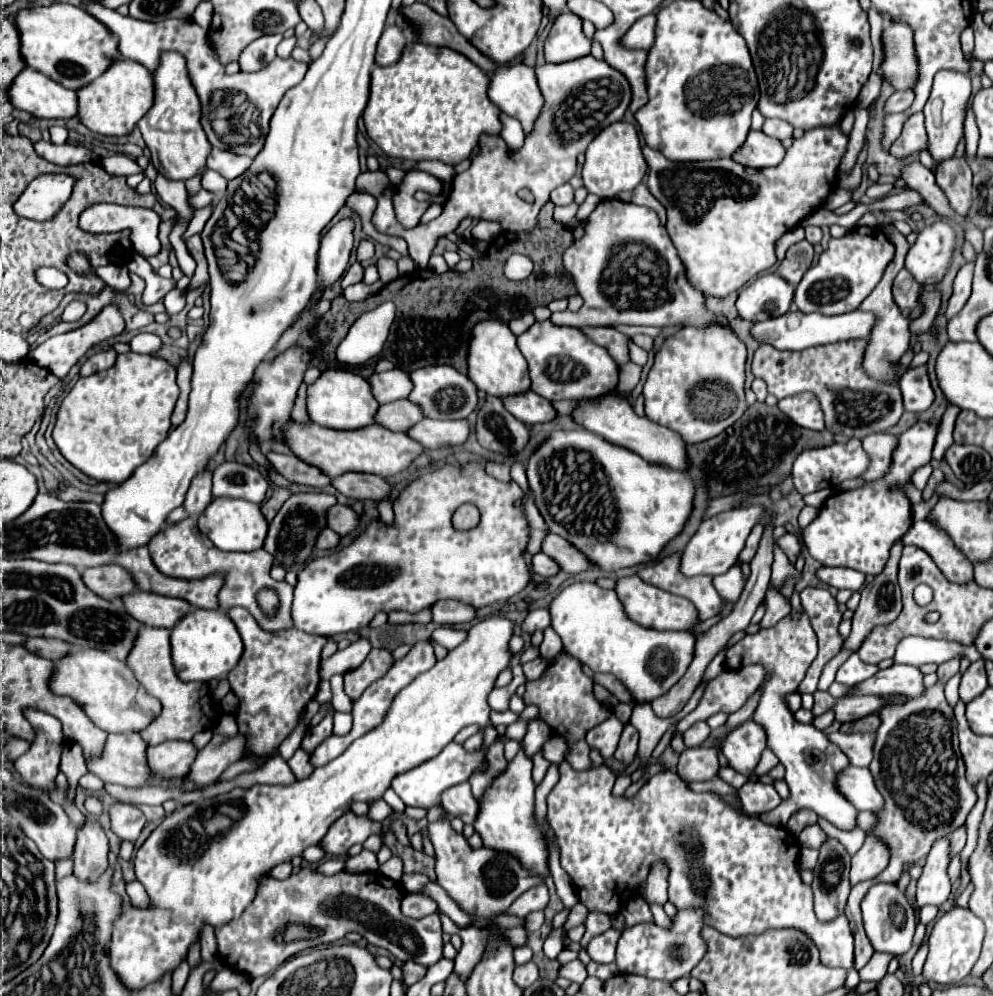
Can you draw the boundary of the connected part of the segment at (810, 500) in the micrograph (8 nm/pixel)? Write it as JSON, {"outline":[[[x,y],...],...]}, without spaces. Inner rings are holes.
{"outline":[[[822,489],[822,491],[814,491],[810,495],[804,495],[804,503],[812,505],[812,507],[820,507],[834,491],[832,489]]]}

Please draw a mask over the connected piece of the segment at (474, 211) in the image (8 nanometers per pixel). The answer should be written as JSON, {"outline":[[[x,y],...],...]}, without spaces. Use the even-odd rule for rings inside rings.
{"outline":[[[592,55],[566,63],[544,63],[542,67],[536,67],[536,77],[546,101],[546,109],[542,109],[534,137],[526,137],[518,151],[510,151],[502,137],[482,137],[480,153],[472,159],[470,169],[454,177],[454,185],[448,201],[444,203],[442,215],[428,225],[418,225],[408,231],[400,227],[391,200],[393,187],[382,171],[366,171],[358,177],[356,189],[372,193],[378,199],[378,207],[372,217],[376,229],[390,235],[402,235],[408,243],[408,253],[418,267],[428,265],[438,239],[454,233],[466,217],[500,221],[504,232],[532,233],[538,227],[538,213],[550,199],[550,193],[562,183],[568,183],[574,175],[578,155],[586,151],[588,143],[602,129],[624,117],[632,99],[628,79],[604,59],[596,59]],[[520,189],[530,189],[536,201],[522,201],[518,197]]]}

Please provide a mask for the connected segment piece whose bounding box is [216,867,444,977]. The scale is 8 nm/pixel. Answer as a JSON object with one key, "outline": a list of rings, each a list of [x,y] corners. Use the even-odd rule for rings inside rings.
{"outline":[[[302,867],[296,875],[284,881],[266,877],[254,905],[222,929],[216,929],[218,953],[232,969],[262,977],[274,973],[288,957],[318,947],[320,943],[332,943],[342,939],[346,933],[356,931],[368,943],[388,949],[400,963],[416,961],[424,967],[438,963],[442,955],[442,923],[440,917],[424,917],[412,921],[402,917],[400,901],[404,889],[398,881],[384,877],[380,871],[350,875],[340,871],[336,875],[320,875],[314,869]],[[288,929],[302,929],[304,937],[294,937]]]}

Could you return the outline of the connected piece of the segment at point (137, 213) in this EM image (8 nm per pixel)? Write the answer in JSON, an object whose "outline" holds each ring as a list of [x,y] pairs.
{"outline":[[[99,203],[87,208],[87,216],[80,217],[80,227],[90,233],[113,233],[130,229],[130,241],[142,257],[156,255],[161,249],[158,239],[160,217],[146,207]]]}

